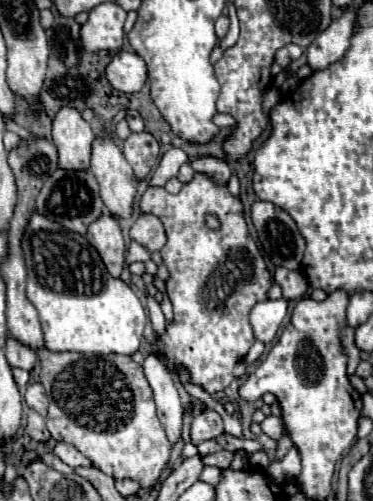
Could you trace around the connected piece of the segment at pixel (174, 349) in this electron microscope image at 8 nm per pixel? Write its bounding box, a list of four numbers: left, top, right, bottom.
[139,173,271,395]

